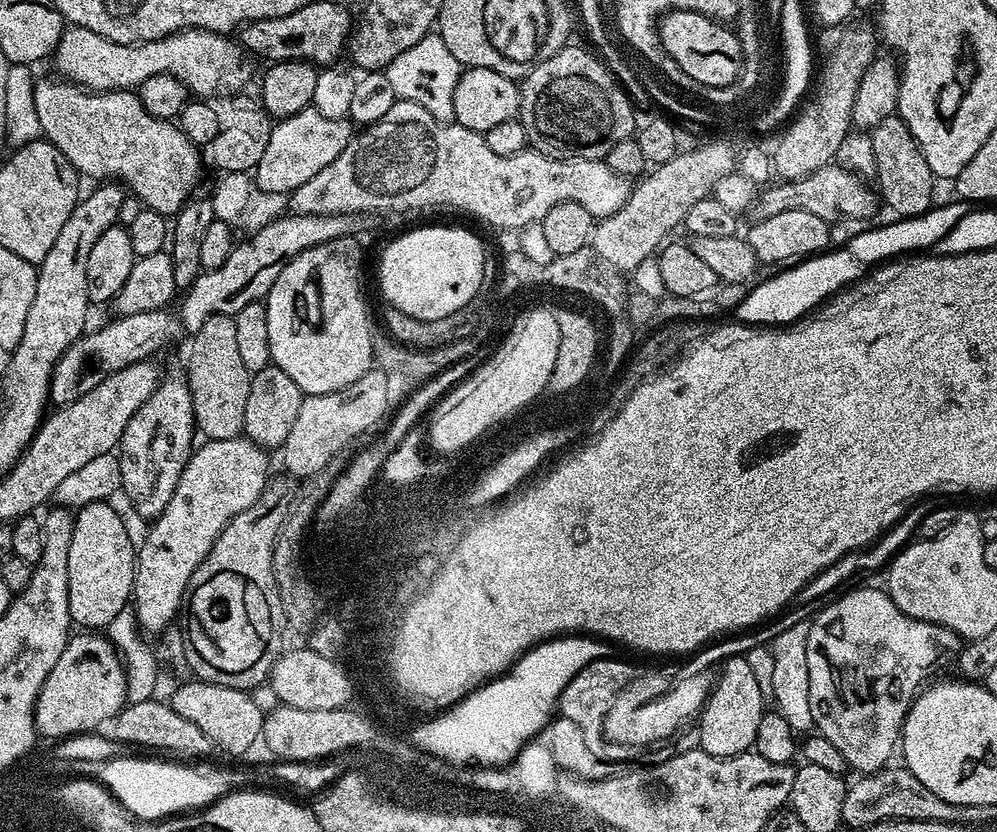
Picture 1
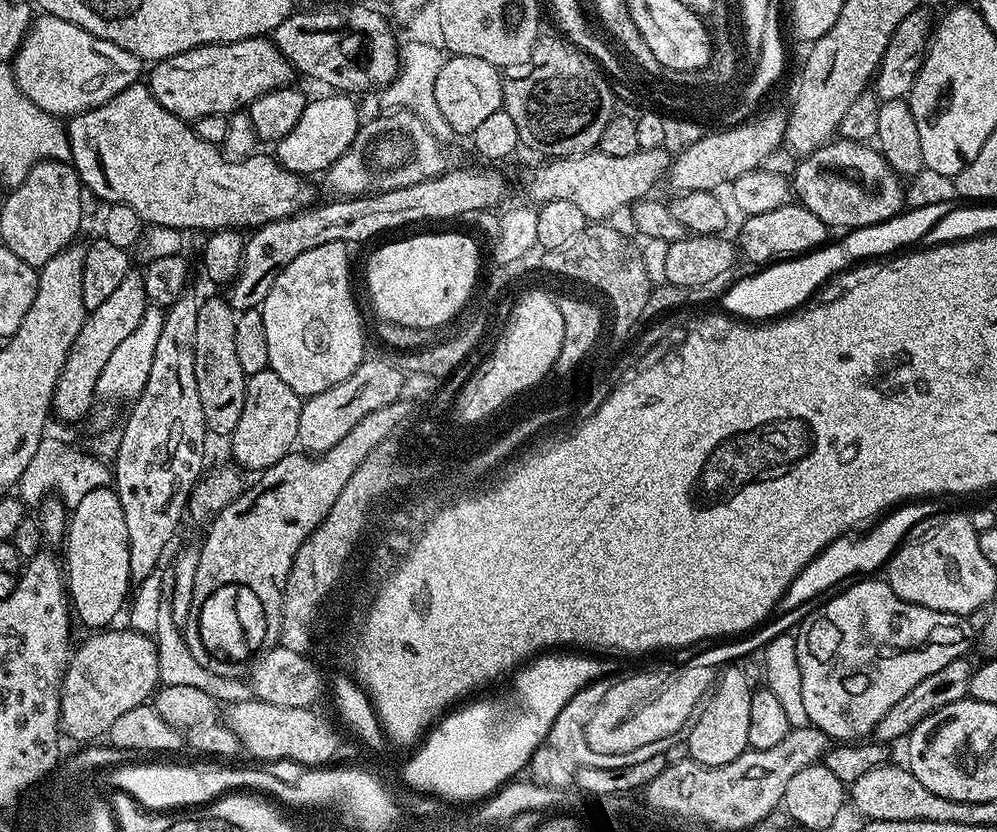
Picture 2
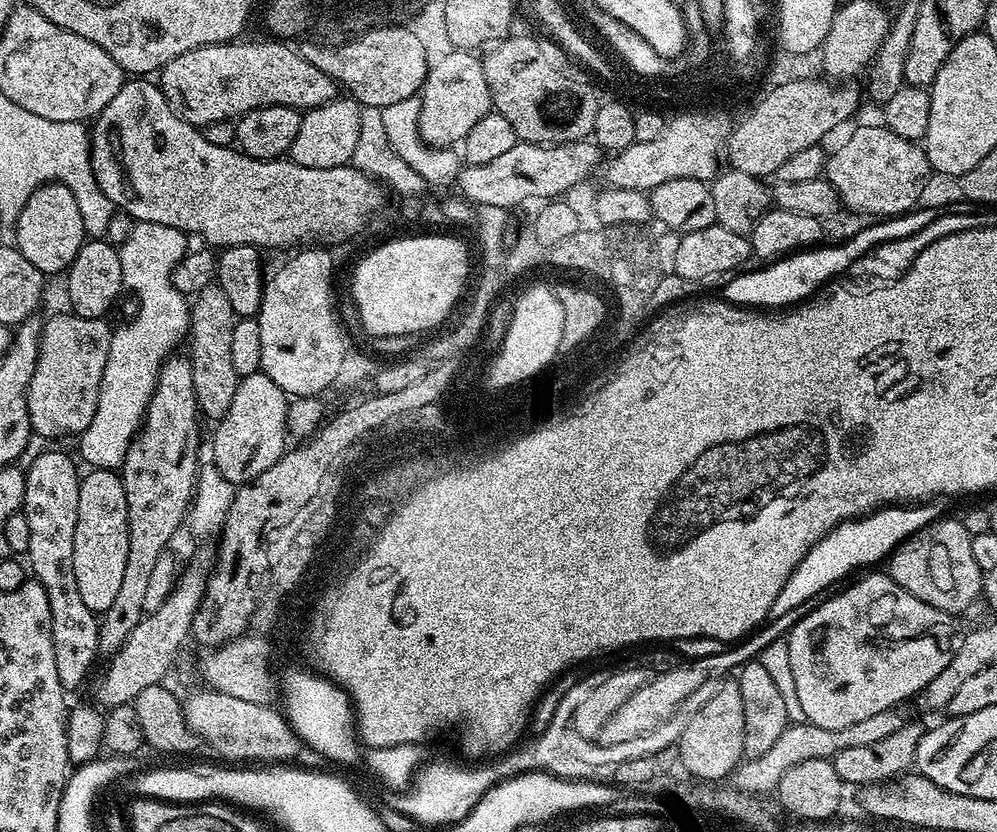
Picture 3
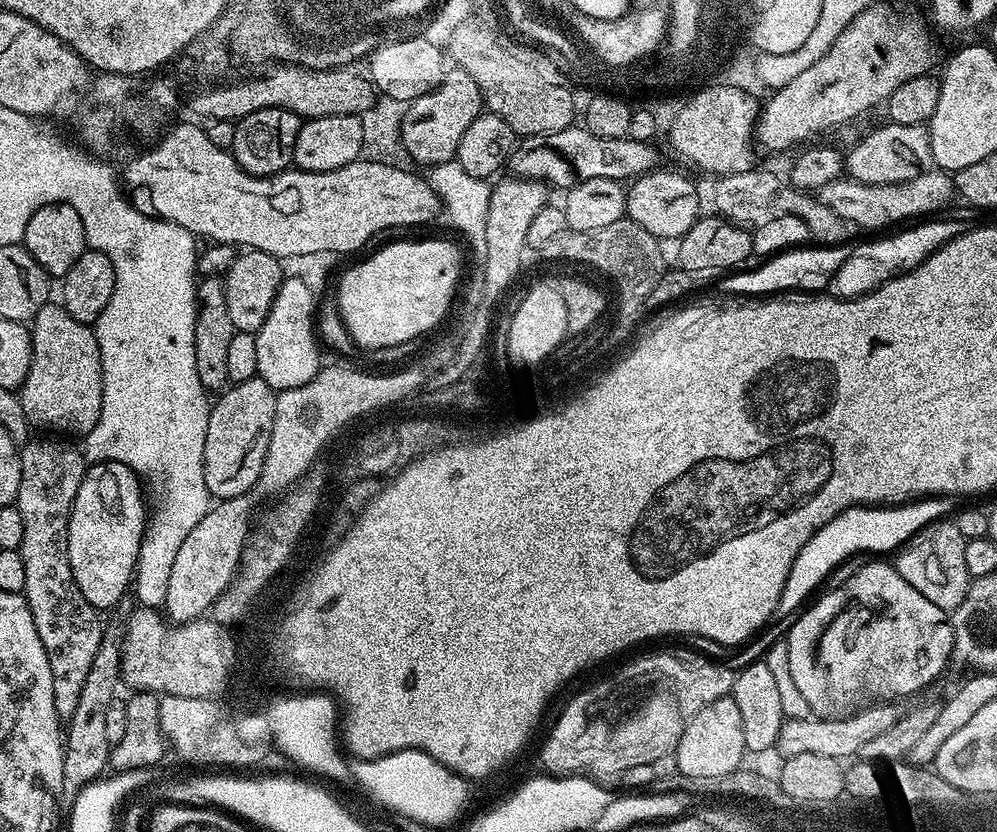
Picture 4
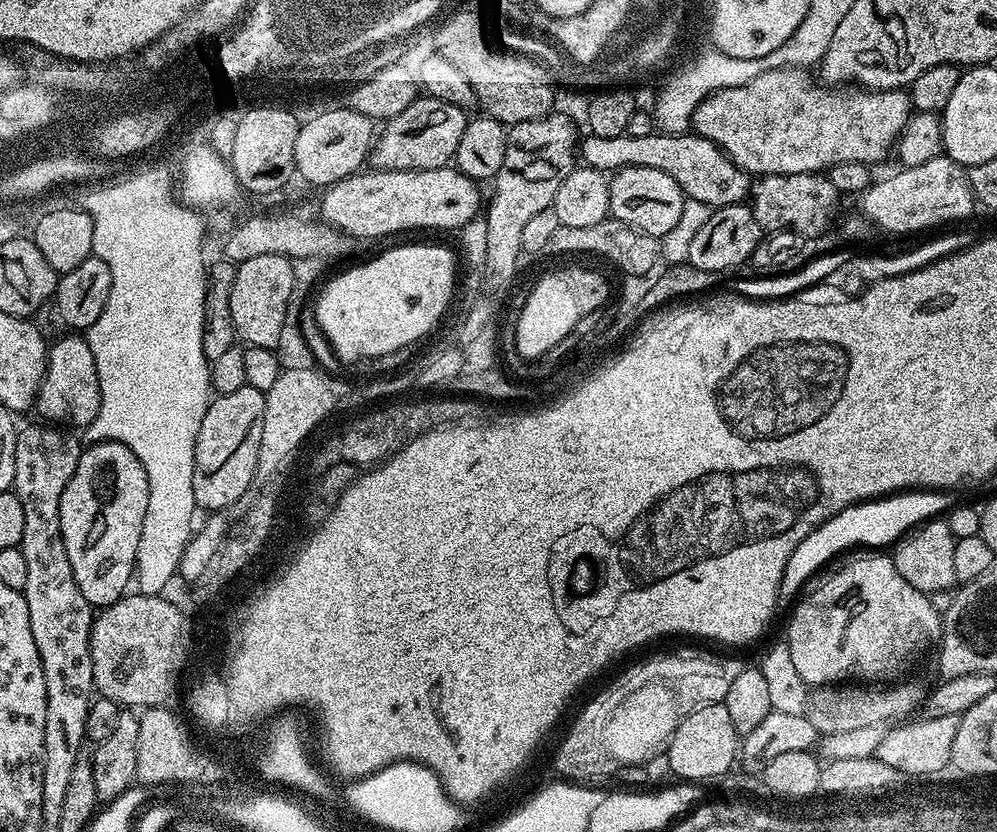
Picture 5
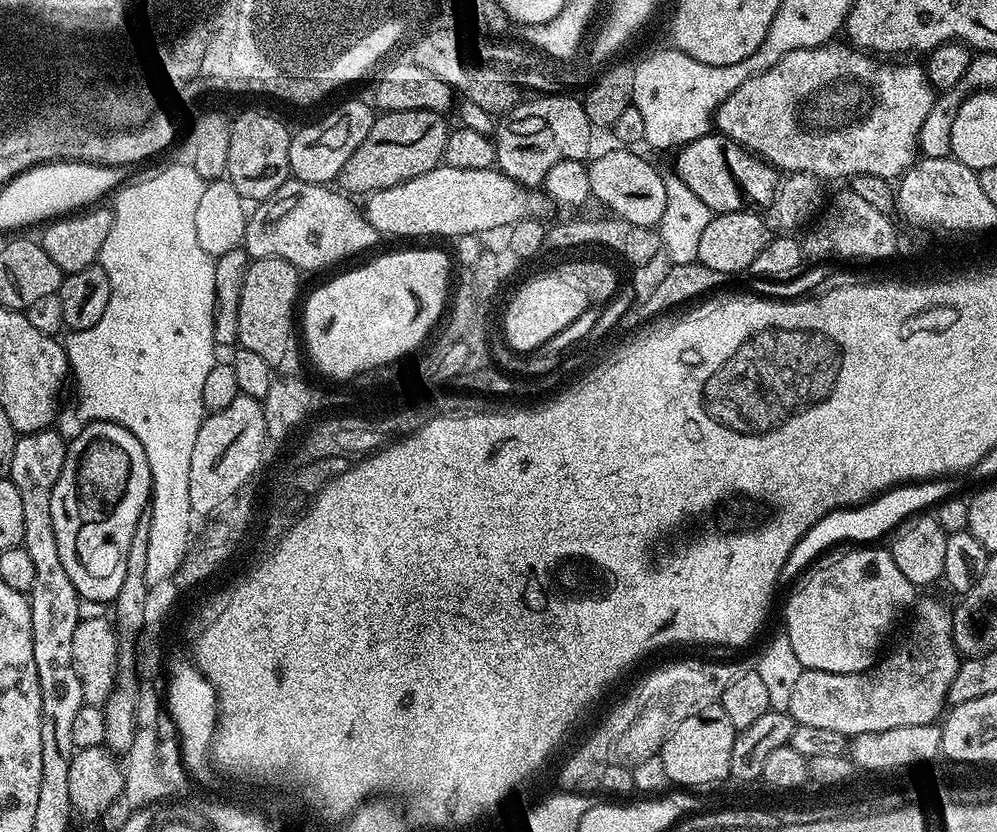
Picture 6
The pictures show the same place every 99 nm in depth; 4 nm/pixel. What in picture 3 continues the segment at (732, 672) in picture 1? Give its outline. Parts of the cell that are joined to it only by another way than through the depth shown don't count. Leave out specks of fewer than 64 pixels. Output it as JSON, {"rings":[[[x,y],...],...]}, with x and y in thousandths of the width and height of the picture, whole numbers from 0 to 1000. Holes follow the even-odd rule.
{"rings":[[[732,815],[690,867],[685,867],[680,891],[685,927],[699,939],[722,940],[725,933],[733,934],[746,909],[745,871],[744,829]]]}

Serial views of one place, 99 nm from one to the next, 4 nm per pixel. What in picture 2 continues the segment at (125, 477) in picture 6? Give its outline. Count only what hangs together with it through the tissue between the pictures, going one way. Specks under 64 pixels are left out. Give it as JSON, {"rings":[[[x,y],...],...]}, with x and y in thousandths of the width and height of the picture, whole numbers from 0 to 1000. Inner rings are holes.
{"rings":[[[112,584],[91,589],[81,602],[75,603],[73,611],[67,621],[66,653],[62,662],[70,731],[75,744],[77,740],[88,757],[104,757],[119,736],[121,739],[125,734],[130,716],[128,702],[133,701],[126,621],[122,619],[122,603],[118,603],[118,594]]]}

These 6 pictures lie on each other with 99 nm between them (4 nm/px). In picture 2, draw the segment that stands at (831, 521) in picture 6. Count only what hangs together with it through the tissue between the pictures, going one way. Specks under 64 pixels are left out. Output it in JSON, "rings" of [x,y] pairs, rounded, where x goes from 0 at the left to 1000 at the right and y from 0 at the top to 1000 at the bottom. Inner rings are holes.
{"rings":[[[939,599],[932,600],[930,603],[917,603],[907,606],[889,619],[885,620],[871,638],[869,643],[855,649],[854,645],[843,645],[832,656],[828,657],[808,681],[798,692],[796,700],[792,702],[786,712],[784,720],[779,726],[779,734],[785,737],[796,733],[804,727],[806,722],[817,719],[819,715],[830,712],[830,708],[838,708],[841,700],[851,692],[858,694],[863,690],[873,690],[881,680],[886,681],[896,663],[908,650],[908,644],[919,630],[942,615],[944,602]]]}

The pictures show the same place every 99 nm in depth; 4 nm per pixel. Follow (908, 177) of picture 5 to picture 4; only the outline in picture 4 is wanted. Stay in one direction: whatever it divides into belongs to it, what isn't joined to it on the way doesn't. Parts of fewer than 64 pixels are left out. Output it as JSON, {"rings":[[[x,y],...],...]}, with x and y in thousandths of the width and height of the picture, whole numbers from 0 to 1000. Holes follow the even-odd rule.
{"rings":[[[932,204],[921,209],[921,214],[913,214],[913,219],[904,221],[866,221],[854,214],[844,214],[837,219],[828,219],[828,224],[820,227],[820,237],[824,246],[832,249],[849,267],[859,269],[860,275],[863,276],[866,274],[891,276],[896,272],[918,266],[920,262],[934,261],[942,256],[939,254],[951,239],[956,239],[956,236],[956,213],[946,204]]]}

